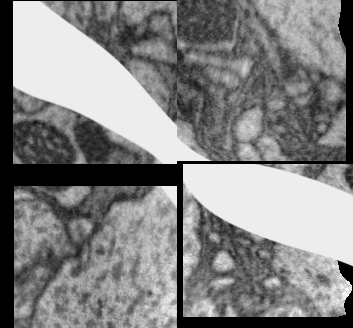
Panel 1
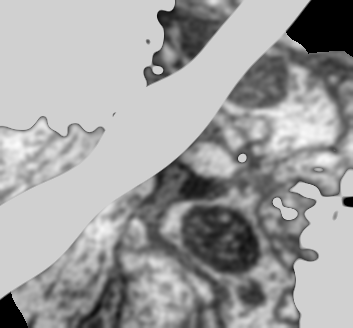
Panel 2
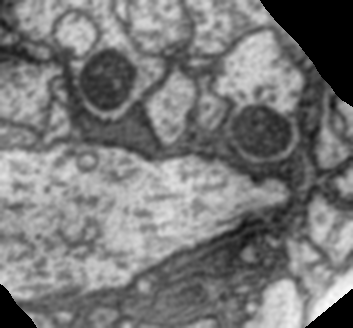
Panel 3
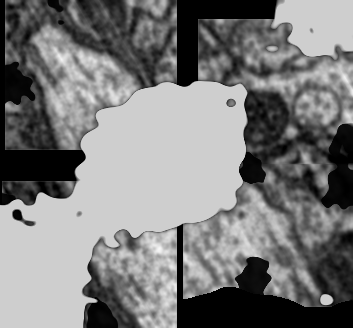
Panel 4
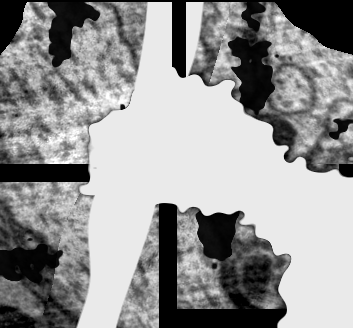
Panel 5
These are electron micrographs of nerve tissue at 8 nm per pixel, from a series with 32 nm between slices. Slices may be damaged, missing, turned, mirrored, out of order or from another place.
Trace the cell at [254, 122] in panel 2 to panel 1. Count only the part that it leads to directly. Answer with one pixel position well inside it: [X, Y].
[159, 25]

